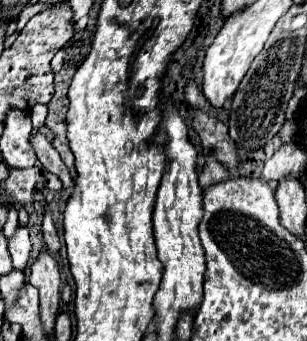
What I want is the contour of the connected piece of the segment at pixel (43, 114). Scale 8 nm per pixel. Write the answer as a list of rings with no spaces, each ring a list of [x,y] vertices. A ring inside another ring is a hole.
[[[43,104],[33,106],[31,118],[33,118],[33,130],[39,130],[45,124],[45,118],[47,118],[47,106],[43,106]]]

